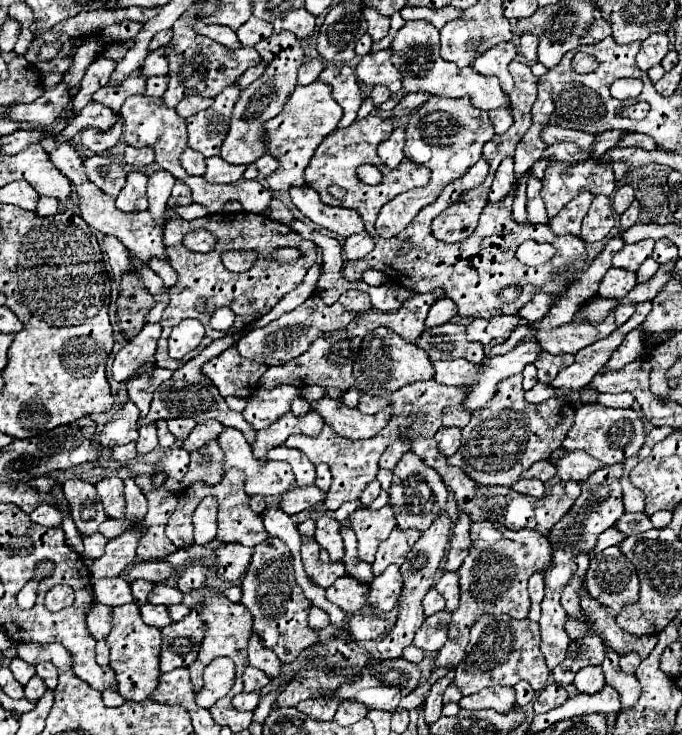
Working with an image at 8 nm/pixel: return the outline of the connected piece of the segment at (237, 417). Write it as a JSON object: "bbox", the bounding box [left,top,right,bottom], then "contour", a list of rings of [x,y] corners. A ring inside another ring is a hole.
{"bbox":[139,333,257,445],"contour":[[[235,333],[235,335],[231,335],[231,337],[223,337],[223,339],[213,341],[213,343],[207,345],[195,359],[187,361],[181,369],[177,369],[171,379],[167,379],[163,385],[159,385],[159,389],[155,391],[155,397],[153,397],[153,401],[151,401],[151,409],[149,409],[149,413],[153,415],[153,419],[151,419],[151,417],[145,417],[145,419],[141,417],[141,419],[139,419],[139,425],[147,425],[149,421],[155,423],[155,421],[159,421],[159,419],[175,419],[175,417],[191,417],[191,419],[195,419],[197,423],[203,423],[203,421],[207,421],[207,419],[215,419],[215,421],[223,423],[225,427],[235,427],[235,429],[243,431],[245,437],[247,437],[247,441],[253,445],[257,431],[245,421],[245,417],[243,417],[241,413],[235,413],[235,411],[231,411],[231,409],[227,407],[227,403],[223,401],[223,397],[221,397],[219,391],[215,389],[215,385],[213,385],[207,377],[203,377],[203,373],[201,373],[201,365],[203,365],[205,361],[209,361],[211,357],[223,353],[227,347],[231,347],[231,343],[233,343],[237,337],[239,337],[239,333]]]}

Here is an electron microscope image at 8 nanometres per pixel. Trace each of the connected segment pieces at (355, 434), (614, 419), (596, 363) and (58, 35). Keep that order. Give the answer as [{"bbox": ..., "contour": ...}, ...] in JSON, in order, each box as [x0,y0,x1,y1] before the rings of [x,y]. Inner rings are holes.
[{"bbox":[309,397,391,439],"contour":[[[323,397],[317,403],[309,403],[331,429],[347,439],[367,439],[377,435],[391,417],[391,407],[385,407],[381,413],[363,415],[359,409],[349,409],[345,403]]]},{"bbox":[563,405,645,465],"contour":[[[583,405],[577,409],[575,423],[571,431],[567,433],[563,447],[567,451],[585,451],[587,455],[603,461],[603,465],[613,465],[617,461],[625,461],[627,457],[633,457],[639,453],[641,445],[645,441],[645,429],[643,419],[633,409],[611,409],[605,405]]]},{"bbox":[553,301,651,393],"contour":[[[651,301],[637,305],[633,317],[629,321],[625,321],[621,327],[617,327],[609,337],[605,337],[589,347],[583,347],[579,353],[575,353],[575,361],[567,369],[559,371],[559,375],[553,379],[553,387],[559,389],[559,393],[565,393],[565,391],[577,391],[577,389],[589,385],[591,379],[597,375],[597,371],[607,363],[611,353],[621,345],[625,335],[629,331],[633,331],[637,325],[641,325],[649,311],[651,311]]]},{"bbox":[23,7,161,73],"contour":[[[129,7],[129,9],[95,9],[95,11],[83,11],[67,21],[61,21],[59,25],[55,25],[51,31],[47,33],[41,33],[41,35],[35,35],[33,41],[29,43],[27,47],[27,53],[23,57],[27,57],[27,61],[31,61],[31,65],[35,65],[41,73],[47,73],[47,71],[57,71],[57,73],[65,73],[69,67],[71,67],[71,61],[75,57],[75,49],[79,49],[85,41],[91,41],[95,37],[95,33],[103,31],[105,27],[117,23],[117,21],[125,21],[125,19],[133,19],[137,23],[147,23],[151,17],[159,15],[159,9],[161,7],[153,7],[153,9],[147,9],[147,7]],[[59,41],[61,43],[61,49],[57,53],[55,59],[51,61],[39,61],[39,49],[41,45],[47,45],[47,43],[55,43]]]}]

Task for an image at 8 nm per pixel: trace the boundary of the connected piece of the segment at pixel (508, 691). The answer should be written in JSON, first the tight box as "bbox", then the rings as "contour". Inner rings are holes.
{"bbox":[459,687,515,713],"contour":[[[489,687],[475,695],[467,695],[459,701],[463,709],[495,709],[499,713],[509,713],[515,707],[513,687]]]}

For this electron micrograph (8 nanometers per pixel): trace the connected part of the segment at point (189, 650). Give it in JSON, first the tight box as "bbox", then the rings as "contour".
{"bbox":[161,605,205,671],"contour":[[[195,605],[191,613],[177,621],[167,625],[163,635],[163,647],[161,647],[161,671],[173,671],[177,667],[189,667],[201,649],[201,641],[205,637],[205,625],[201,621],[203,605]]]}

